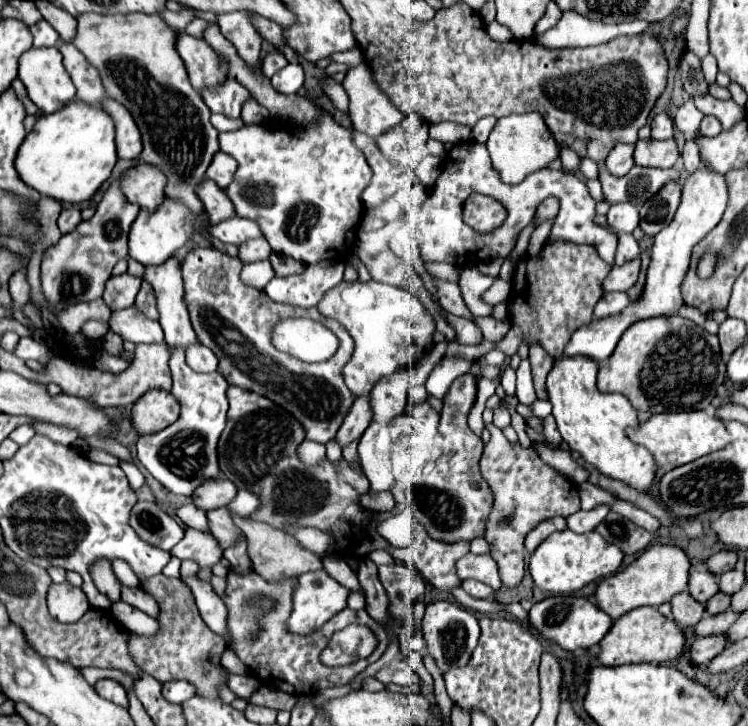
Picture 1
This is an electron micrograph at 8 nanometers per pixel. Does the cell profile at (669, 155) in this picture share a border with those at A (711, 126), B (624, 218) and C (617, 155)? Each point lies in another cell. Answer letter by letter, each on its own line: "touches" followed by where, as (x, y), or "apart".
A: apart
B: apart
C: touches (633, 153)

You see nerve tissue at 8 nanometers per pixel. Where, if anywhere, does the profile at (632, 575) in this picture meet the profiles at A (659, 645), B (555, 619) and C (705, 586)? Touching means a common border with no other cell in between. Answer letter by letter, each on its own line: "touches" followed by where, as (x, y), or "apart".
A: touches (635, 608)
B: touches (601, 609)
C: touches (687, 579)

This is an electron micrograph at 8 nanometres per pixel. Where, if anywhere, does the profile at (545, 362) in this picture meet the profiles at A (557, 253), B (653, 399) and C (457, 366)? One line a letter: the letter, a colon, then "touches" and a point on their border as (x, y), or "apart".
A: touches (543, 349)
B: apart
C: apart

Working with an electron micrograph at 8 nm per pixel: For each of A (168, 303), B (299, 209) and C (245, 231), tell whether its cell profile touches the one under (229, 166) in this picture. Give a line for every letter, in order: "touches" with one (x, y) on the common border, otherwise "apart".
A: apart
B: touches (235, 169)
C: apart

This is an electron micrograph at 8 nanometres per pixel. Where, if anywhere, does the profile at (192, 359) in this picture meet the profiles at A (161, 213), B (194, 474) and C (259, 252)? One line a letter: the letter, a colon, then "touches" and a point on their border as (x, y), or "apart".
A: apart
B: touches (192, 368)
C: apart

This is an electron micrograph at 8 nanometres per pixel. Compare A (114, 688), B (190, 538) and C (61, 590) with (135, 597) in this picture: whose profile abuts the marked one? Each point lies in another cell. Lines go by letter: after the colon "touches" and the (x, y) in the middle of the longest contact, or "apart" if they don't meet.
A: apart
B: apart
C: apart

